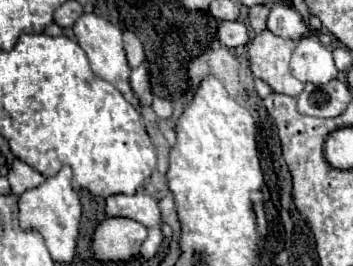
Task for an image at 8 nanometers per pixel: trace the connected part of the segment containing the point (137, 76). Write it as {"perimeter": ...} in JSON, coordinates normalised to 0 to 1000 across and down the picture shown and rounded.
{"perimeter":[[[402,233],[391,256],[374,263],[368,323],[397,376],[397,398],[431,391],[431,346],[425,346],[425,316],[419,316],[419,241],[414,233]]]}

